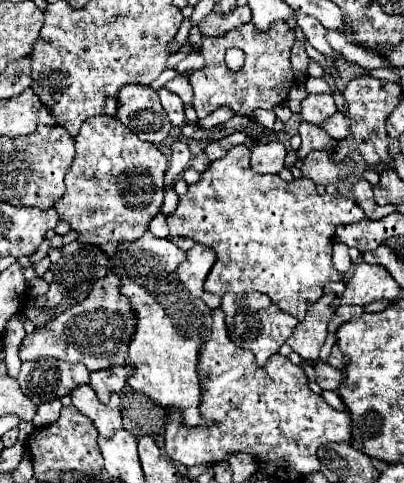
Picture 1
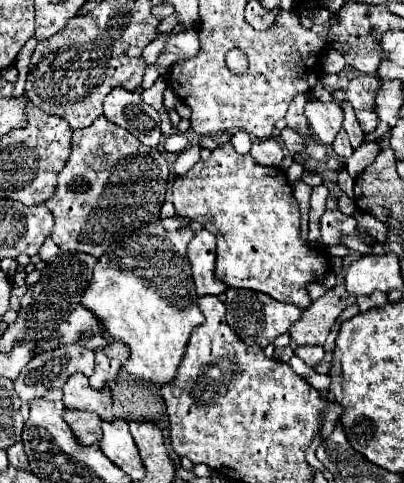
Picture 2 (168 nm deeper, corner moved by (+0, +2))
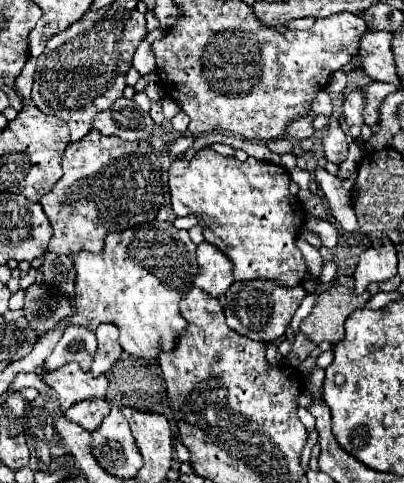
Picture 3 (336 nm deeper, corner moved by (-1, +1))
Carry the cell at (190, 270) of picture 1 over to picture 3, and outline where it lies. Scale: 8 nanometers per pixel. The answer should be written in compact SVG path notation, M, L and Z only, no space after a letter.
M202 242L198 246L196 256L198 256L200 272L194 280L194 286L202 288L206 294L214 298L220 298L234 282L230 258L208 242Z

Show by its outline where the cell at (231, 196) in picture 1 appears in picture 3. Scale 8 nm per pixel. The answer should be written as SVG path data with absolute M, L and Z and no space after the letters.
M202 148L192 160L178 158L168 168L168 190L172 200L172 212L176 216L198 216L202 226L204 240L220 248L234 262L236 280L254 280L254 278L274 278L284 286L294 286L302 282L306 274L306 262L302 252L296 248L294 240L302 230L304 208L302 202L288 190L290 174L286 168L248 158L240 162L238 158L226 158L212 148Z

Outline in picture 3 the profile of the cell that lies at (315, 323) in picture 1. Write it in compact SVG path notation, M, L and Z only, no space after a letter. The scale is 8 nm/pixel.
M338 276L332 286L324 290L310 316L304 318L300 330L314 342L330 342L332 346L344 338L344 322L356 310L370 300L370 292L356 294L352 276Z

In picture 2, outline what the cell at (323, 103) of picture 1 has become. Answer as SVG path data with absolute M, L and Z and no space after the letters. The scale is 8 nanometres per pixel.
M307 101L305 105L305 117L309 121L309 127L313 135L325 143L331 145L337 131L341 129L343 111L335 101L323 103L323 101Z

